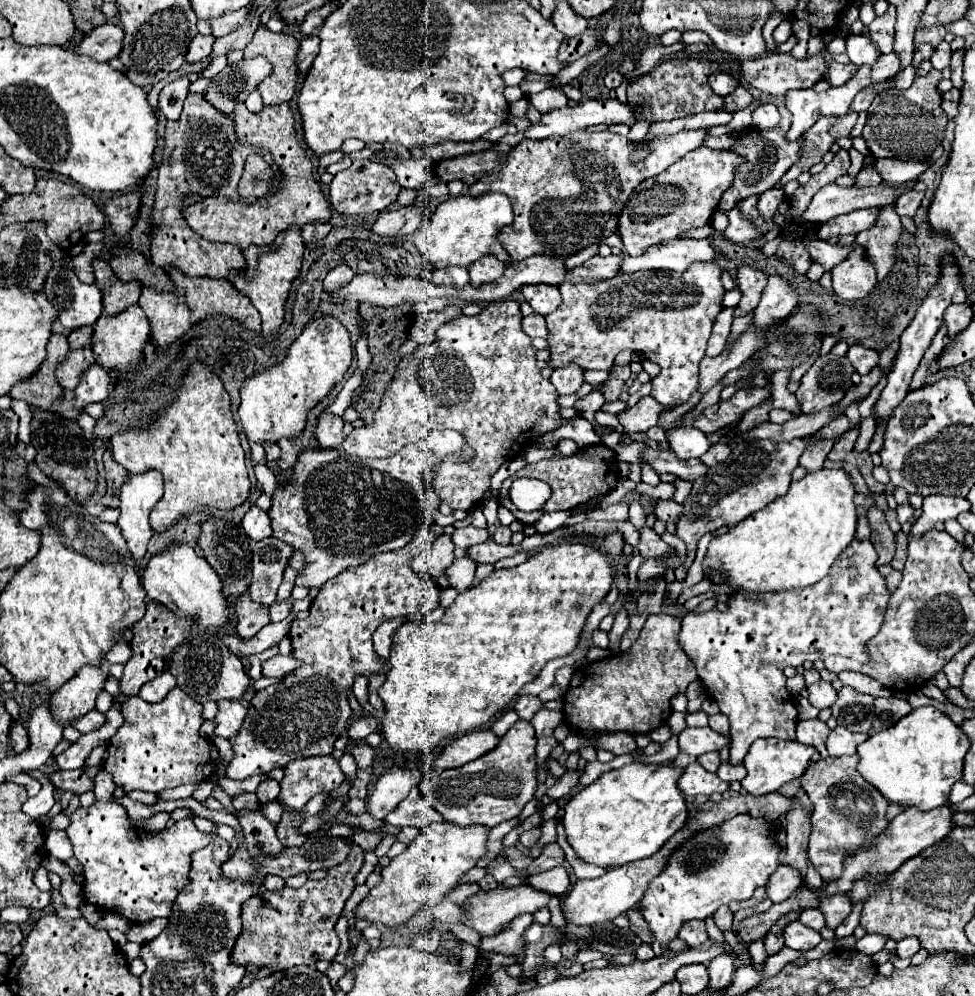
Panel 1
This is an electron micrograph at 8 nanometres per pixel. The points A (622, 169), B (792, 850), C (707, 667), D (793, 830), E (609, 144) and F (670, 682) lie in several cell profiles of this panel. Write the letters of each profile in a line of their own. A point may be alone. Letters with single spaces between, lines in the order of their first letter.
A E
B D
C
F

